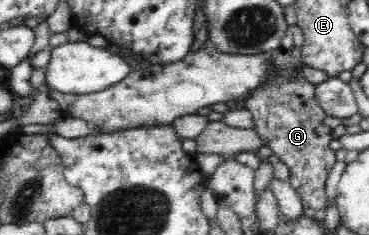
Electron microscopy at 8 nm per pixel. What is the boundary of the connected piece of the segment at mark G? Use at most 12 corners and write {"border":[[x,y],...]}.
{"border":[[288,26],[268,76],[243,100],[289,169],[303,210],[323,210],[332,129]]}

